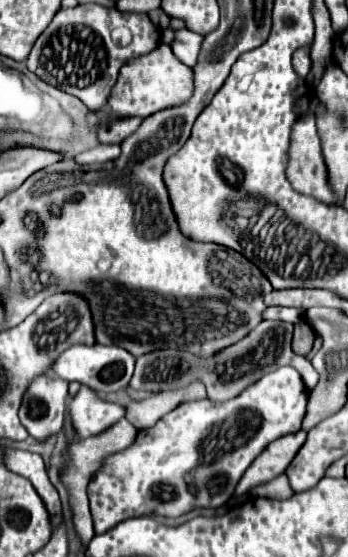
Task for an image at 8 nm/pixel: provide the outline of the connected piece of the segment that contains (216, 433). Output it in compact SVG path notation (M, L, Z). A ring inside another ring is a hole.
M281 366L279 370L265 374L261 380L257 380L239 396L227 402L211 402L203 398L203 400L180 404L161 418L155 426L141 430L131 448L107 458L103 462L103 470L99 470L91 478L87 492L89 492L89 502L91 502L95 534L107 532L119 520L127 520L127 518L143 516L151 512L177 518L197 508L199 506L197 500L203 500L203 508L223 506L231 498L239 478L245 474L245 470L255 460L255 456L259 456L269 442L283 436L285 432L297 432L297 426L301 426L301 416L305 416L305 410L307 410L307 396L309 396L309 390L303 384L301 374L291 366ZM209 440L219 440L221 448L225 448L225 440L227 440L231 444L229 452L221 452L217 458L207 458L205 446Z

